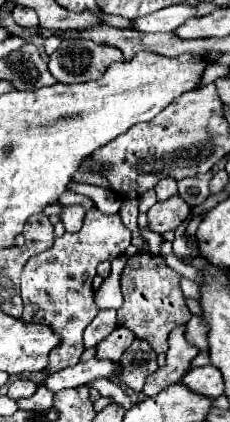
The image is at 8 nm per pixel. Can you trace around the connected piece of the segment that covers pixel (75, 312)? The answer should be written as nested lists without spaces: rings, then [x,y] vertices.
[[[97,208],[87,210],[83,226],[75,234],[63,234],[55,238],[53,246],[27,260],[21,272],[21,298],[23,298],[23,320],[51,326],[61,336],[61,344],[51,350],[49,364],[43,372],[53,374],[67,366],[75,366],[85,350],[83,332],[87,324],[99,314],[93,302],[93,278],[95,268],[103,260],[113,260],[123,254],[131,244],[131,230],[127,230],[121,218],[105,216]]]

